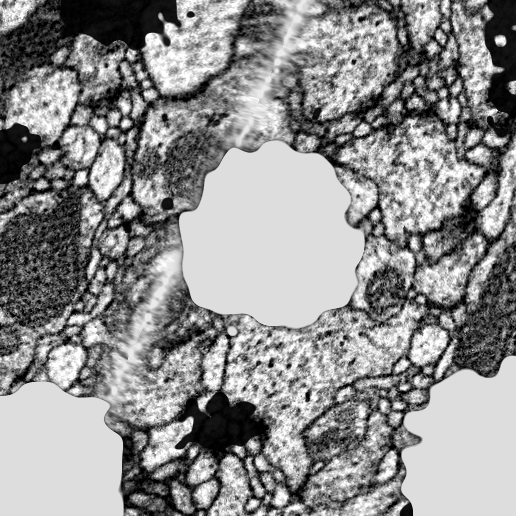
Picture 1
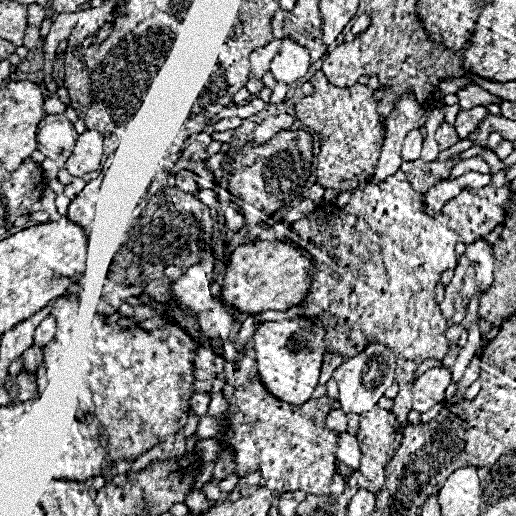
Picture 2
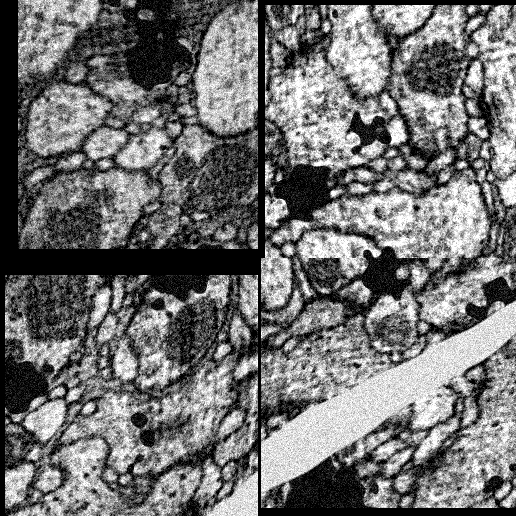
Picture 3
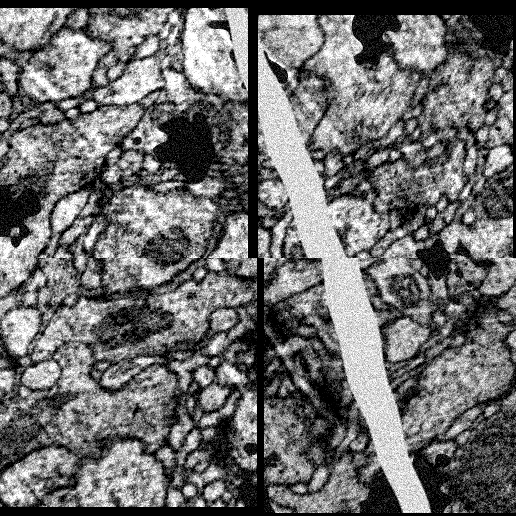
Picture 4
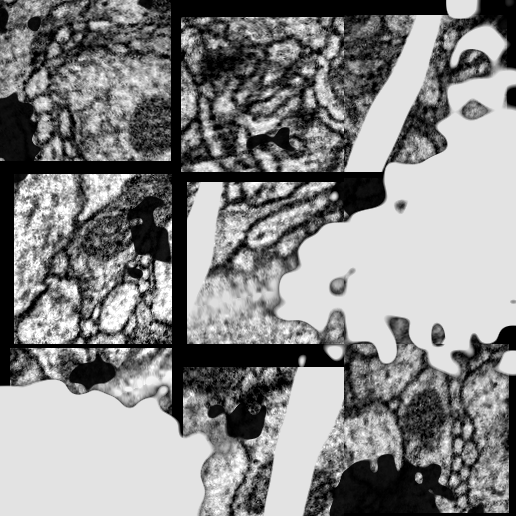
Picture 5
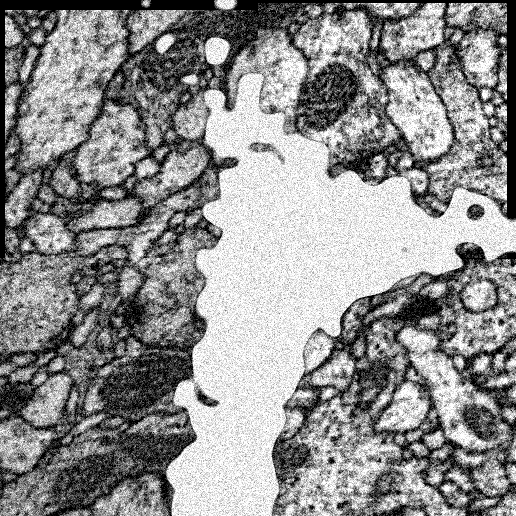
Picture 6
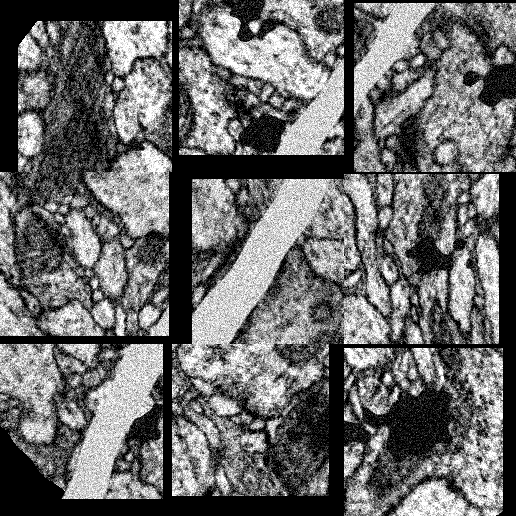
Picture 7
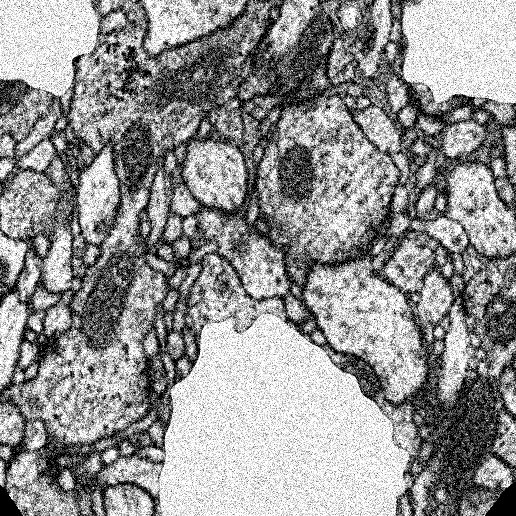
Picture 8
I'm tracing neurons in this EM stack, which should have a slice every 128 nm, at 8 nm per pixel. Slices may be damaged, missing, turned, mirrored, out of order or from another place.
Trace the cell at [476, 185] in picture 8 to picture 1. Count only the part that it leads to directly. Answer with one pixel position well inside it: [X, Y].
[36, 113]

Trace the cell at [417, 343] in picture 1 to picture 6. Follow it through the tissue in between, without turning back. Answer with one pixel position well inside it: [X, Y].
[412, 402]

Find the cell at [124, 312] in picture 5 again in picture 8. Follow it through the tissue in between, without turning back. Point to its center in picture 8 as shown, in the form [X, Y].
[457, 349]

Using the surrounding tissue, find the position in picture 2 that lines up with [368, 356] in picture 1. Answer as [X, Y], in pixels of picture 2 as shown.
[420, 328]

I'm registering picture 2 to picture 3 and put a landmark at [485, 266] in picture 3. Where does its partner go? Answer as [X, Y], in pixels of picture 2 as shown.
[346, 471]

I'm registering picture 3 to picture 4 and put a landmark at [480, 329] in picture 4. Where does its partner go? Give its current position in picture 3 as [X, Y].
[499, 400]

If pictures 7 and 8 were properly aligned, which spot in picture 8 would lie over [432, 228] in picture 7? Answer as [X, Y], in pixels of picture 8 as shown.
[112, 271]

